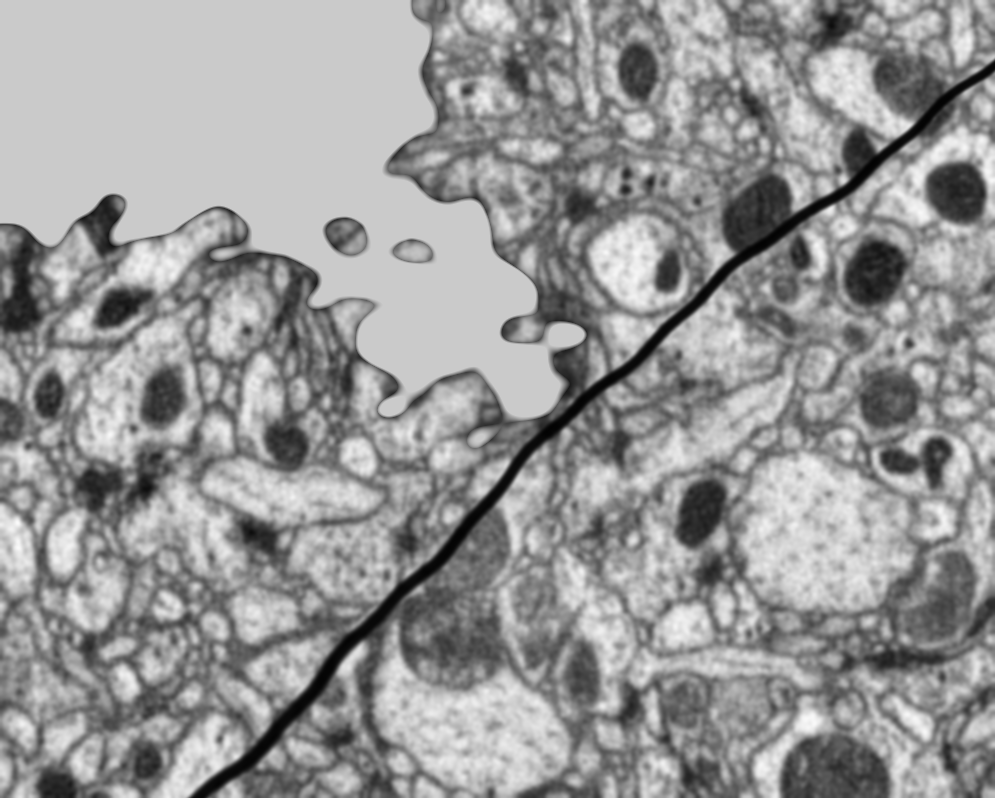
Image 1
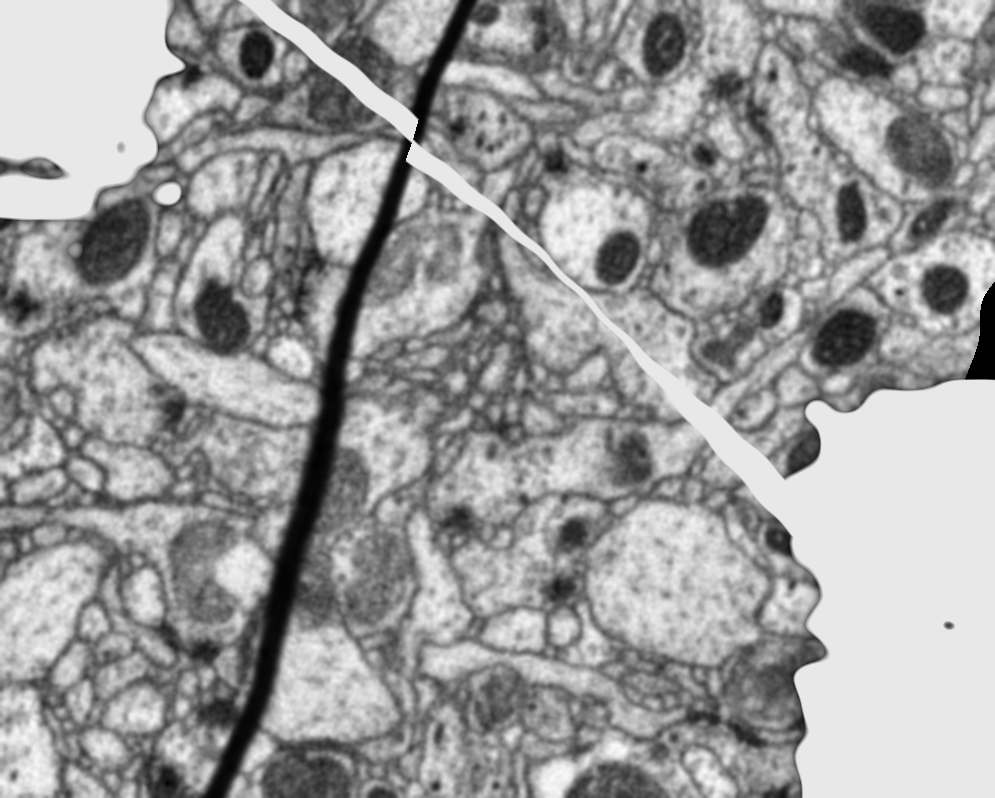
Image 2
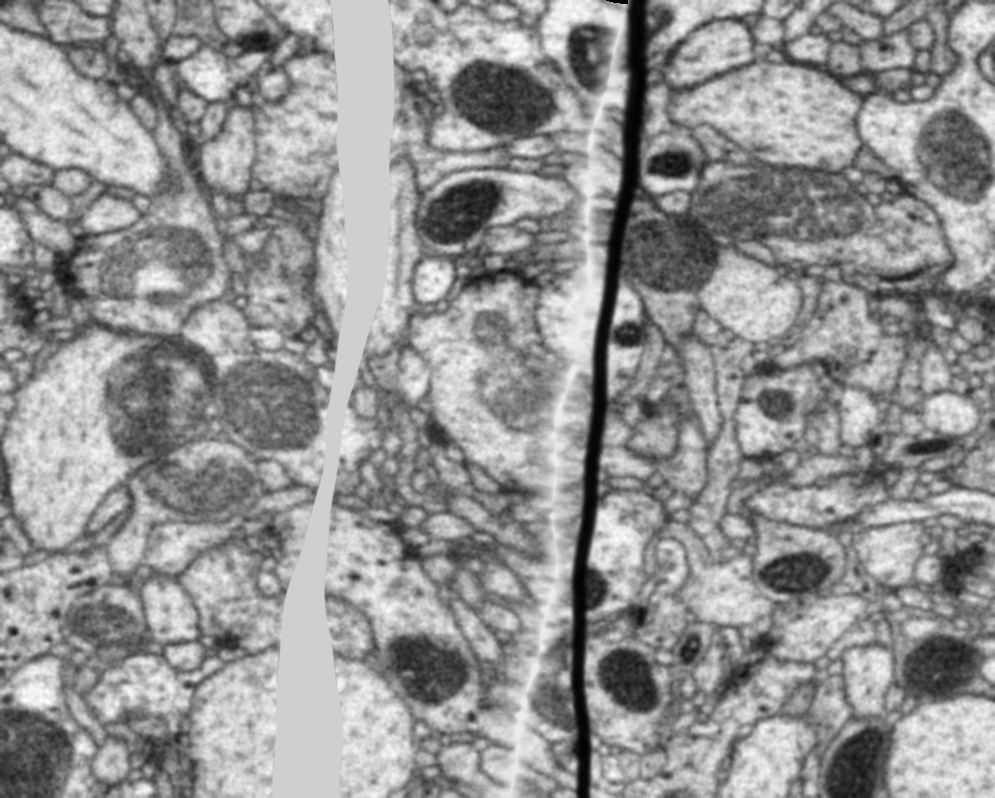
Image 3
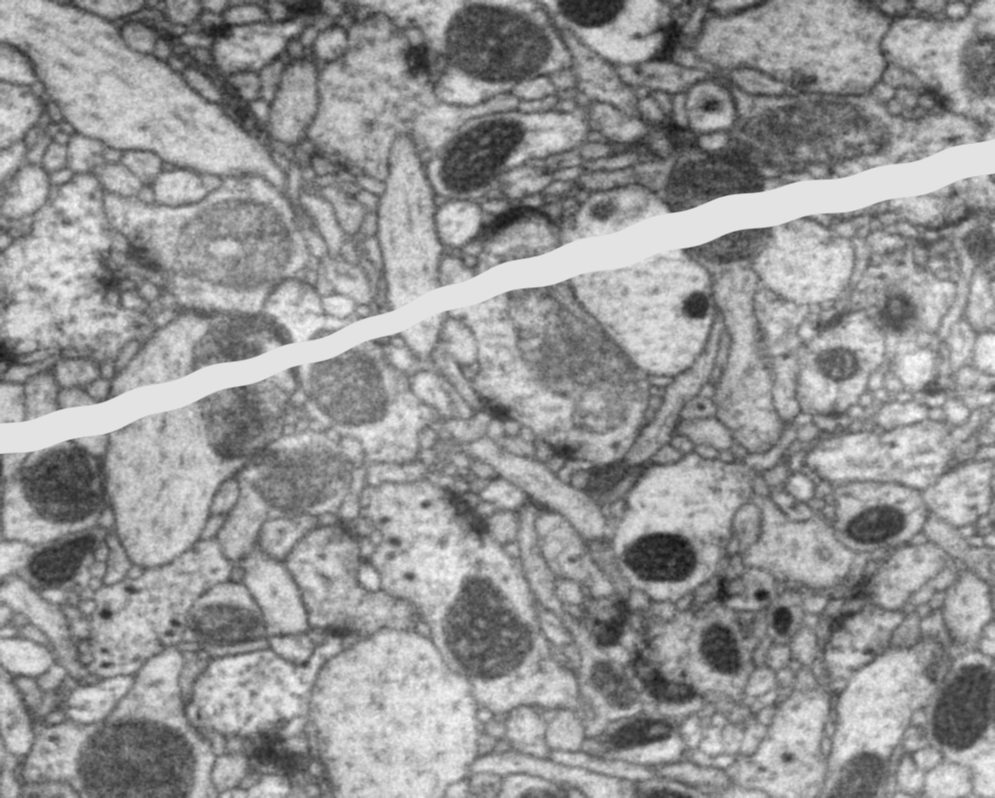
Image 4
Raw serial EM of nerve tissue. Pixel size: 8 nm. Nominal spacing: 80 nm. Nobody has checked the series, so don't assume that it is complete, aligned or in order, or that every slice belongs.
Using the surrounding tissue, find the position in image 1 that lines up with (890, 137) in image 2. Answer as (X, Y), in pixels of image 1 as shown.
(877, 83)

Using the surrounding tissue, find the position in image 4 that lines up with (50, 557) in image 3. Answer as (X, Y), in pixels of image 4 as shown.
(161, 561)

